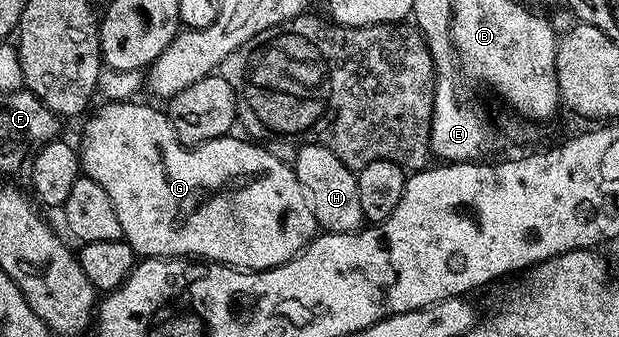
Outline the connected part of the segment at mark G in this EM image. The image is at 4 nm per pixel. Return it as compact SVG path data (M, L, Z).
M113 101L110 105L105 105L89 122L85 125L85 130L81 133L81 145L79 144L79 156L84 176L95 179L103 191L107 191L111 204L115 207L115 215L119 215L119 227L121 236L128 241L134 254L142 258L147 257L168 257L170 259L204 259L209 263L218 265L232 265L234 269L270 269L276 265L282 265L292 259L296 253L301 252L314 237L318 236L319 226L315 215L309 206L307 195L299 183L299 179L293 173L290 166L279 163L275 155L271 155L260 144L252 140L244 139L240 141L234 135L216 137L210 141L203 142L202 145L183 145L181 140L175 135L171 127L168 116L157 109L152 109L149 105L136 105L133 101Z

